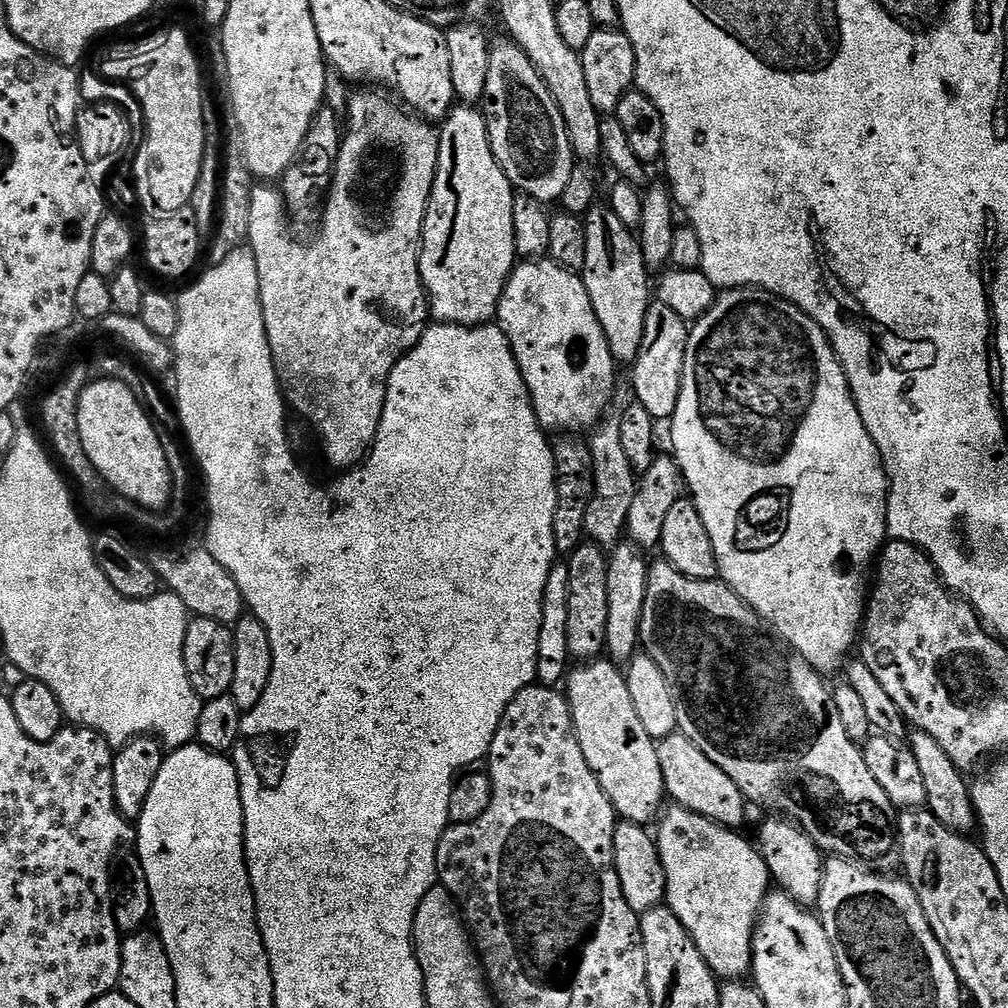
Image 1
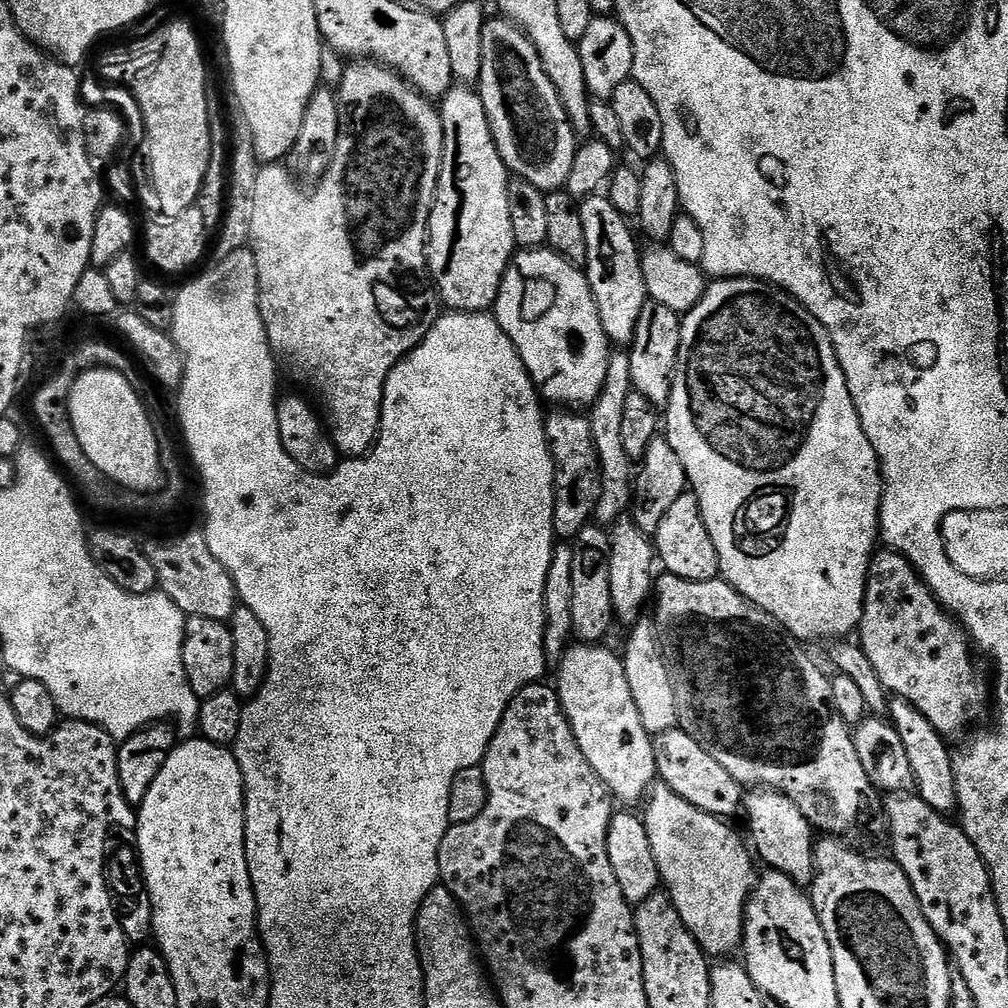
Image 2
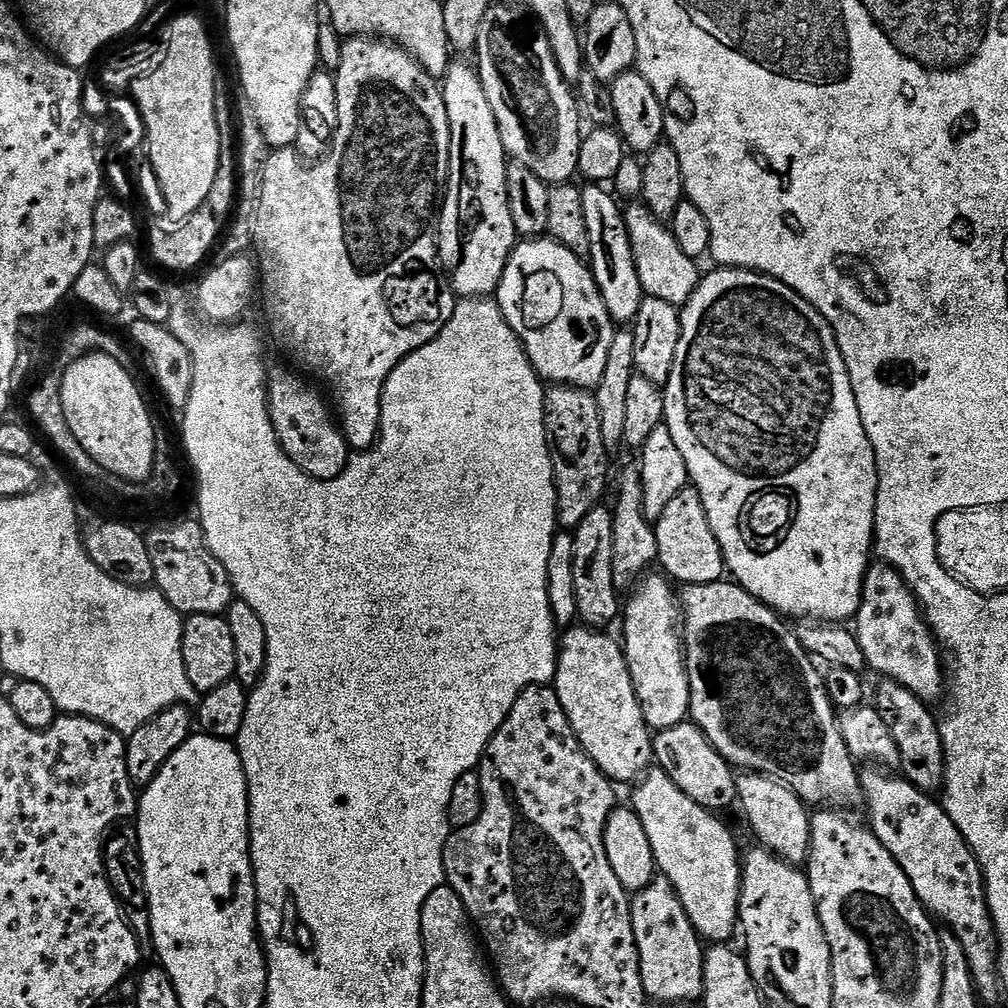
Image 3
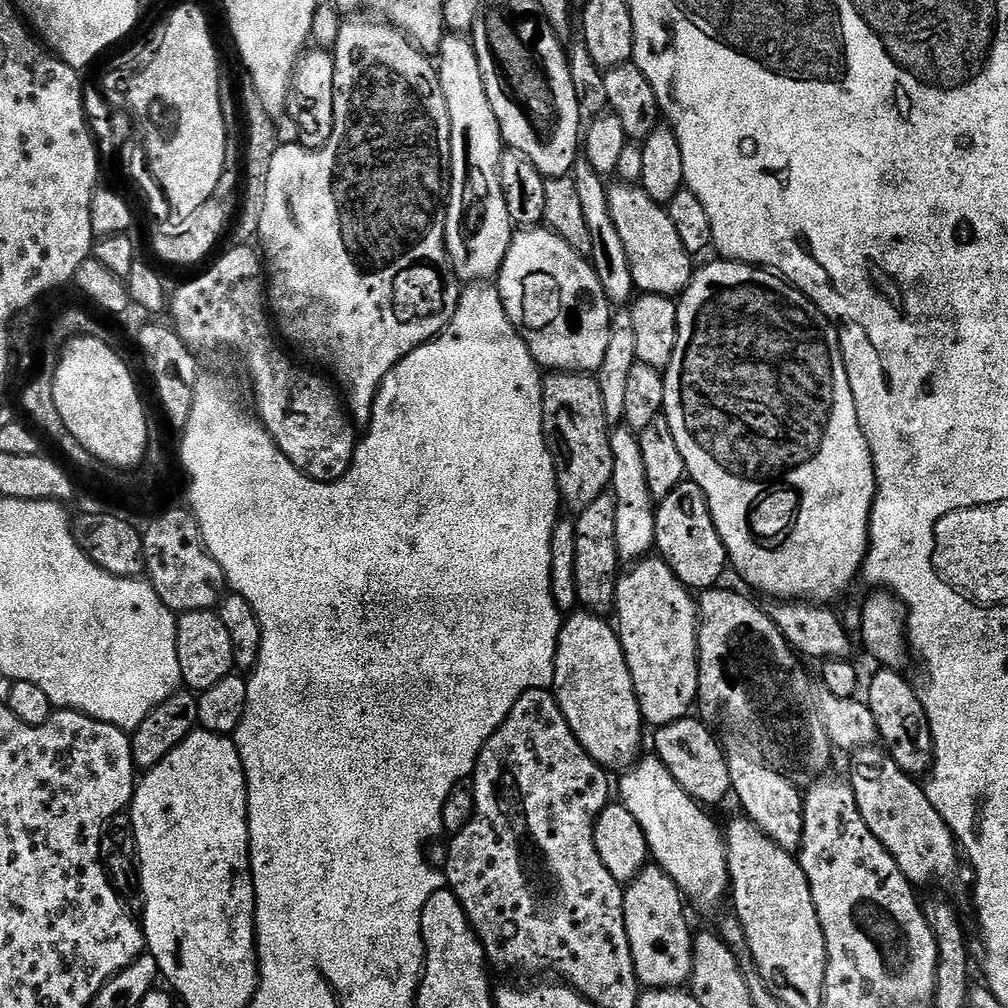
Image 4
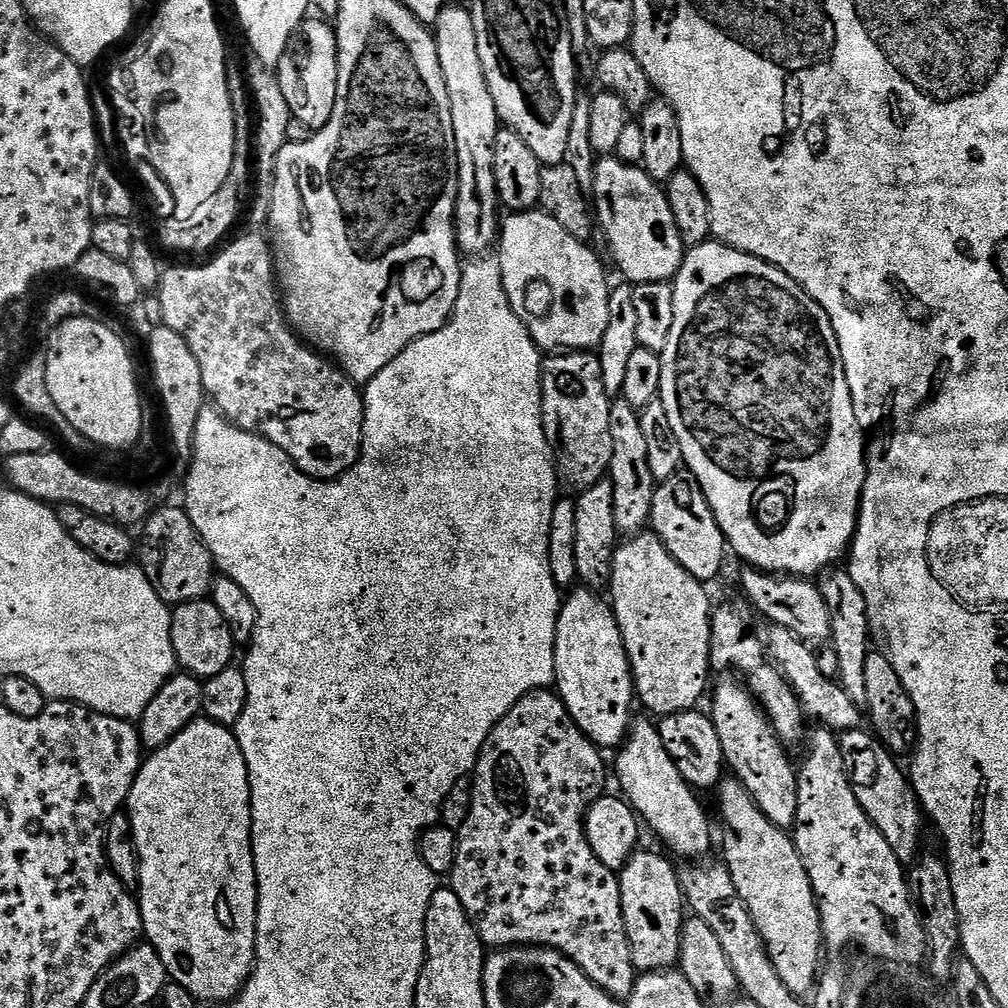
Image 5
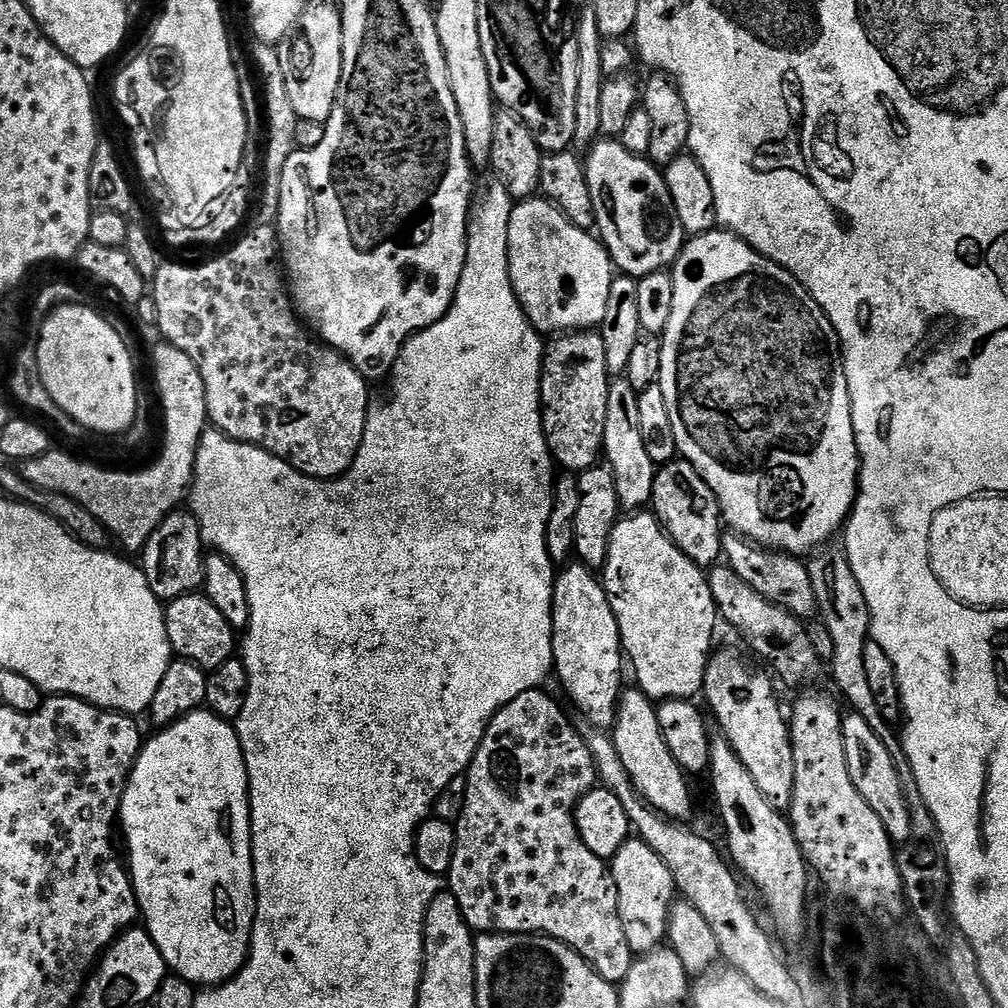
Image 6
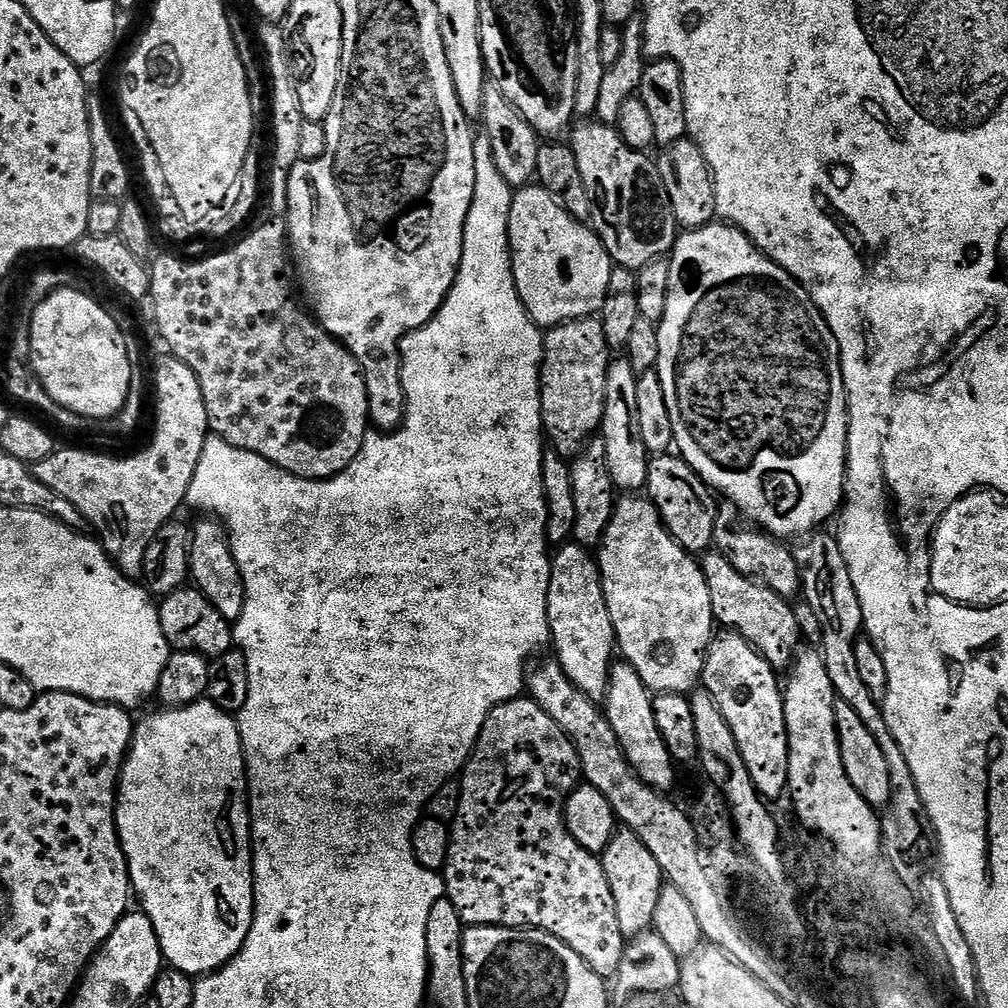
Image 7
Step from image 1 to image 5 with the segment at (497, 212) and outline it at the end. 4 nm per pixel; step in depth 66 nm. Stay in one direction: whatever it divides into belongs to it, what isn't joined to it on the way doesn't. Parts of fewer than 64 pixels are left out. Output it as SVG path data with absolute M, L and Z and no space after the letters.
M445 6L434 25L436 49L450 94L450 110L454 118L456 142L456 246L465 257L476 258L498 240L498 197L494 178L494 150L496 136L502 127L496 112L482 62L478 58L478 38L467 7Z

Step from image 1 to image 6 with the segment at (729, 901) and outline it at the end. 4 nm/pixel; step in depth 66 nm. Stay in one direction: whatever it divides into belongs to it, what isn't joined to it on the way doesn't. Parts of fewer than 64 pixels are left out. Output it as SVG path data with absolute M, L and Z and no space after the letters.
M628 686L621 691L620 704L616 708L616 723L611 729L610 735L614 746L618 750L618 758L622 760L622 766L628 775L628 781L634 786L636 793L651 806L655 812L667 816L673 822L684 822L692 812L692 796L688 793L686 774L674 762L674 754L666 746L666 738L662 738L662 730L658 726L657 705L649 696L635 686Z

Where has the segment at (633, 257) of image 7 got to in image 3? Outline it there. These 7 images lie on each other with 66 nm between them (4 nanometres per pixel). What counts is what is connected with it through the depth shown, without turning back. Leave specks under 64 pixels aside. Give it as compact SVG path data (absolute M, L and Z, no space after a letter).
M643 203L629 204L632 205L625 207L622 213L626 234L632 247L634 266L638 270L638 282L647 295L662 298L662 302L682 306L700 283L702 272L701 269L696 269L697 261L682 254L682 249L678 247L678 242L674 242L674 234L667 223L657 220Z

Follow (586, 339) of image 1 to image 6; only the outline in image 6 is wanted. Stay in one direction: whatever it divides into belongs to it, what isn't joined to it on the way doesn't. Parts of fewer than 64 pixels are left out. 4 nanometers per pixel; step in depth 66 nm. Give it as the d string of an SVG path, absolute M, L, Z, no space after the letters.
M533 198L519 201L510 214L508 274L516 301L537 332L576 334L581 330L599 329L602 317L606 315L606 301L610 299L614 265L607 248L591 231L571 224L551 200Z

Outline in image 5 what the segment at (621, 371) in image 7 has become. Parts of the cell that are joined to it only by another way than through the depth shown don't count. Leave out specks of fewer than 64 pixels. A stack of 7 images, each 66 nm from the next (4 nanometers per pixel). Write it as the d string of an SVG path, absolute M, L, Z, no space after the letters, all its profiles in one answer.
M622 398L612 400L610 442L612 453L607 479L611 480L614 486L616 530L620 534L639 534L649 527L652 519L652 503L658 481L650 474L650 462L646 458L646 440L642 438L640 412Z

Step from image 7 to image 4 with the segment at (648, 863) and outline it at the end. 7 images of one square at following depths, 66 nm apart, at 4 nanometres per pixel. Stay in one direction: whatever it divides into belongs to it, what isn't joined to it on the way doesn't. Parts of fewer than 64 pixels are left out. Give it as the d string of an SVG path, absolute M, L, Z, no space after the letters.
M645 866L624 888L624 921L630 938L630 954L634 958L636 976L645 989L679 988L691 981L694 928L684 917L684 907L686 901L680 894L679 886L659 866Z

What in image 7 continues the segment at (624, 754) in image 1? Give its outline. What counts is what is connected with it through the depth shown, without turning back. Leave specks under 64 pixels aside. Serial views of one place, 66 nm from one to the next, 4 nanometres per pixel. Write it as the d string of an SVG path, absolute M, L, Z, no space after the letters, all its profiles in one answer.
M575 542L565 543L555 549L552 556L552 573L550 574L550 594L548 595L548 625L550 626L551 647L556 647L554 658L562 666L566 678L582 690L591 700L603 701L608 692L610 670L614 663L612 651L617 651L614 622L610 622L610 610L606 610L606 598L600 585L600 566L597 557L589 549Z

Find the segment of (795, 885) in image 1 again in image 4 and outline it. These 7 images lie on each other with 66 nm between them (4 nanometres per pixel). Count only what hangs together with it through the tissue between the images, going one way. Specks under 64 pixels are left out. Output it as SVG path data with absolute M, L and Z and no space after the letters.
M731 752L727 753L728 769L730 770L730 782L732 783L732 792L734 800L741 804L743 813L749 820L762 829L765 834L776 844L782 846L787 852L795 853L802 842L802 830L804 829L804 798L801 789L796 789L791 784L789 777L780 769L772 767L771 764L763 759L755 760L748 752Z

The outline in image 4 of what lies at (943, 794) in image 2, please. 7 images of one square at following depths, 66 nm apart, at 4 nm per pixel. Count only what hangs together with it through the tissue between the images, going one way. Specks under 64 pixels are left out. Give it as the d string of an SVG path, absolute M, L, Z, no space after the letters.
M883 666L875 670L877 672L873 674L872 681L866 684L866 703L878 726L879 743L903 772L913 778L923 777L932 764L932 735L920 693L915 687L912 689L903 671Z

